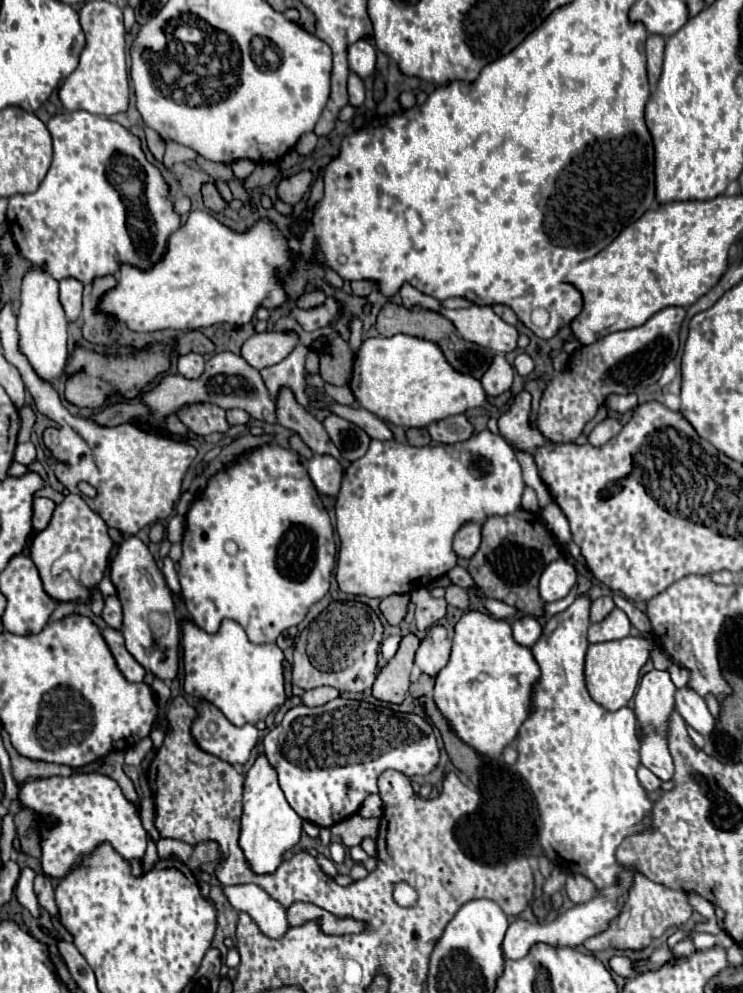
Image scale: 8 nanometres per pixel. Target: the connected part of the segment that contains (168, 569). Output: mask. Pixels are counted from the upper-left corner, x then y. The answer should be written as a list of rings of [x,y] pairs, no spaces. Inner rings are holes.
[[[167,556],[167,558],[163,558],[163,576],[165,576],[165,580],[167,580],[167,586],[173,590],[173,592],[179,592],[181,590],[181,586],[179,586],[179,578],[177,578],[177,572],[175,572],[175,568],[173,568],[173,562],[171,562],[171,558]]]

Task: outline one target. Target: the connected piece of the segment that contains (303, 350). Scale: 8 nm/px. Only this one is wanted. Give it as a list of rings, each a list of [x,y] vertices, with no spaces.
[[[299,344],[283,362],[263,368],[261,376],[273,398],[277,398],[277,392],[281,386],[289,386],[295,392],[299,404],[303,404],[309,412],[313,412],[313,408],[309,406],[311,398],[305,392],[305,356],[307,356],[307,352],[309,352],[309,348]]]

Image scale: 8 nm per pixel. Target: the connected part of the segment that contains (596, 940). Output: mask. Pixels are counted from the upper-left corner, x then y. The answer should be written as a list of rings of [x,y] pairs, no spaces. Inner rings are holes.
[[[627,866],[627,870],[633,872],[633,884],[627,892],[627,900],[621,906],[619,916],[611,920],[611,928],[607,928],[607,932],[599,932],[599,936],[591,936],[591,940],[583,942],[583,946],[591,952],[609,948],[639,952],[647,948],[655,938],[661,938],[669,928],[683,926],[693,914],[693,908],[687,902],[687,894],[683,890],[671,890],[663,884],[647,880],[647,876],[643,876],[633,866]]]

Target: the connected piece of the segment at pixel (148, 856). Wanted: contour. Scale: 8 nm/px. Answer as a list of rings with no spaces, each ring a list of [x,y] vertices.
[[[149,838],[149,842],[147,842],[147,852],[145,852],[145,856],[143,856],[143,872],[149,872],[157,860],[159,860],[159,856],[157,856],[157,850],[155,850],[155,842]]]

